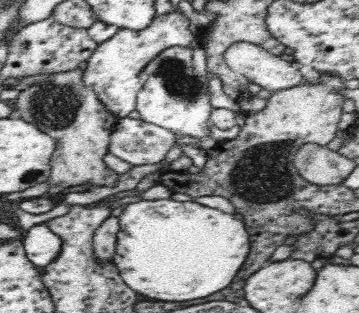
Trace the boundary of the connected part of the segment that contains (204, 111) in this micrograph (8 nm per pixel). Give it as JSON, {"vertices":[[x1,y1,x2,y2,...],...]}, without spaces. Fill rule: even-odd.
{"vertices":[[175,45,158,53,146,65,145,92,137,95,136,109,141,114,141,120,168,129,178,137,180,135,205,137,198,145,208,151,218,146,216,140,206,137,209,135,208,127,213,108,210,106,207,85,204,79,194,76,192,63,193,51,189,47]]}

